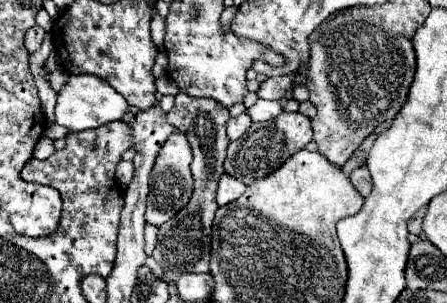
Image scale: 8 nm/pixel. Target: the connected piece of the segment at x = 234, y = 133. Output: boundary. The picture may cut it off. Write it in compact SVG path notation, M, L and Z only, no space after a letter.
M241 114L237 118L229 118L229 122L227 122L227 138L231 142L237 140L249 126L251 126L251 118L247 114Z

